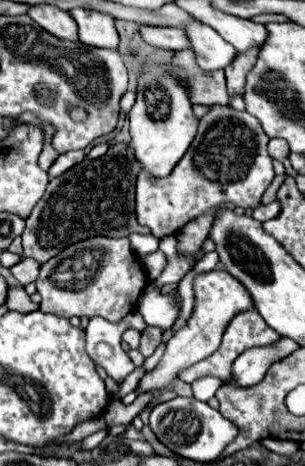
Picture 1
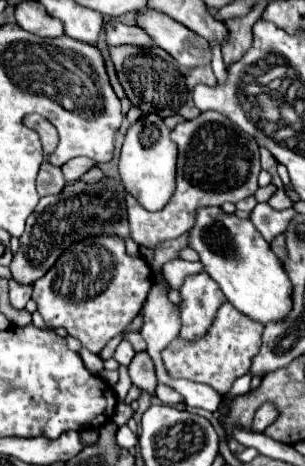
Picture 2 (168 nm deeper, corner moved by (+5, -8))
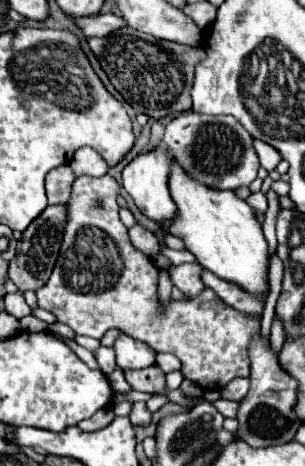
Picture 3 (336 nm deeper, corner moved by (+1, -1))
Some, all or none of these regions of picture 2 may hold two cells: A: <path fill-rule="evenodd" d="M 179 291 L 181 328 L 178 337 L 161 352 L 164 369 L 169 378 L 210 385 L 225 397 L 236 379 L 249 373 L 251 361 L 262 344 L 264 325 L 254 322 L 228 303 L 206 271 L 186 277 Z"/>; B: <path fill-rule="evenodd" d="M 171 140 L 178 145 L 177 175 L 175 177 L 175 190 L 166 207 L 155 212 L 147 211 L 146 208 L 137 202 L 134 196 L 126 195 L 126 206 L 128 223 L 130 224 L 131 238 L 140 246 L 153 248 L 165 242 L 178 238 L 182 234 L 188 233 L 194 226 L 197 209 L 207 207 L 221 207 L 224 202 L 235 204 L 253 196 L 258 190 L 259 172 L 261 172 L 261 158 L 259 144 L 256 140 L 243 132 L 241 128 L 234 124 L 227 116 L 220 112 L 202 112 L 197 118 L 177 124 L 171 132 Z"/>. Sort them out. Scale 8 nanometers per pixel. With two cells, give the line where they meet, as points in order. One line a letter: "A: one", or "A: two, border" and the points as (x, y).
A: two, border (226, 302), (217, 310), (207, 332), (199, 339), (186, 341), (178, 337)
B: one

